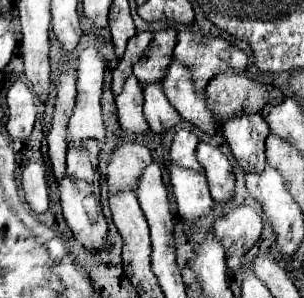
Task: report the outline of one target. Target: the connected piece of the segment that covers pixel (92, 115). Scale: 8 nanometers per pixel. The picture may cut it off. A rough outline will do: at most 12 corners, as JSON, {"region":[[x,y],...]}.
{"region":[[95,43],[77,55],[77,97],[67,123],[73,141],[105,141],[105,65]]}

